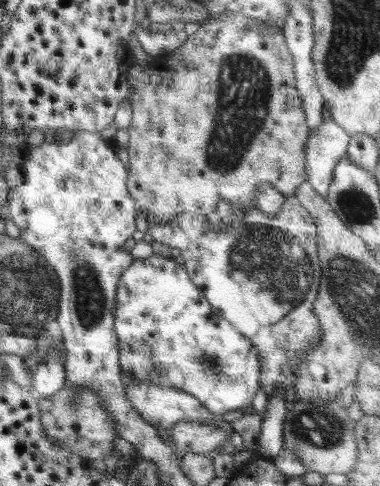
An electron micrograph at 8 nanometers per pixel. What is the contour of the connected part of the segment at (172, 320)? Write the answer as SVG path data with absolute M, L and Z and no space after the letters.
M154 254L144 259L133 260L128 269L122 272L116 292L117 302L116 311L114 312L114 329L118 338L119 366L125 378L135 377L140 380L155 382L164 387L181 389L186 393L191 393L198 401L201 401L201 404L210 413L224 416L234 410L241 411L241 409L246 409L253 402L255 393L261 387L259 384L261 372L260 360L258 359L259 351L243 333L240 333L239 329L236 329L236 326L229 324L213 307L210 307L210 303L202 295L203 293L200 289L188 277L188 272L184 269L184 266L178 265L172 257L167 258Z

